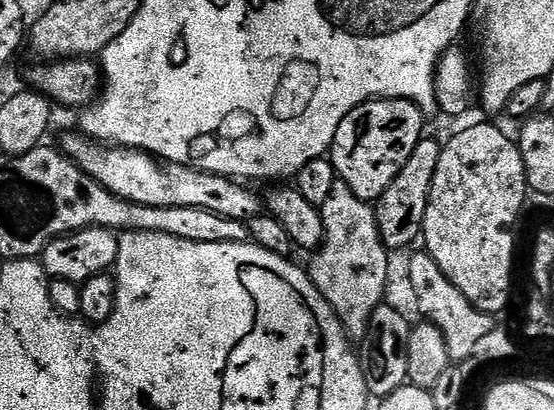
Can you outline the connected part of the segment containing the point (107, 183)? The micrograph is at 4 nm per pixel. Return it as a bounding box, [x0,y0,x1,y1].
[60,130,261,222]

